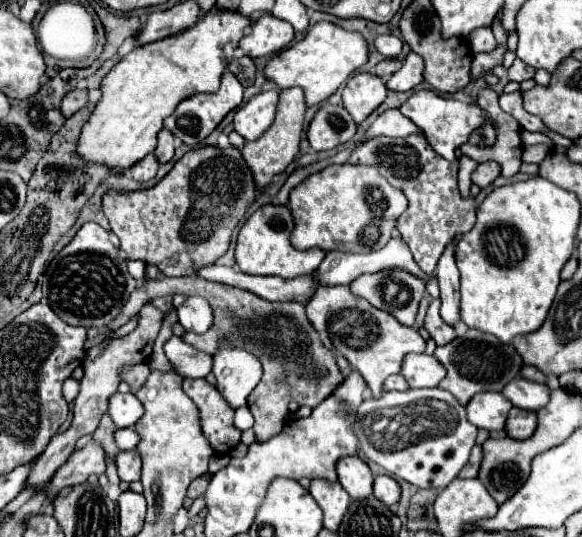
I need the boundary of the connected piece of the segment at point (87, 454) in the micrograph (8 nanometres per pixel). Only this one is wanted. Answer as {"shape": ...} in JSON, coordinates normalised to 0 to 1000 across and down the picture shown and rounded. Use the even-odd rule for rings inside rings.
{"shape":[[[153,825],[108,862],[84,896],[84,926],[112,907],[139,903],[153,885],[174,885],[180,877],[180,840],[170,825]]]}

